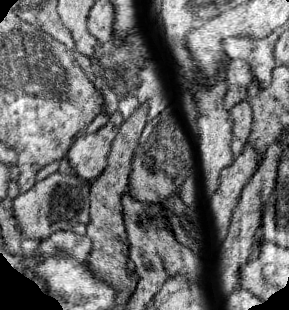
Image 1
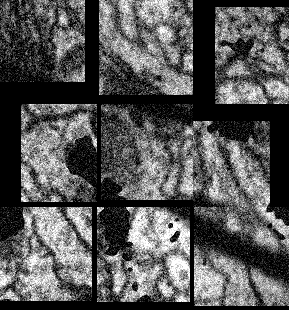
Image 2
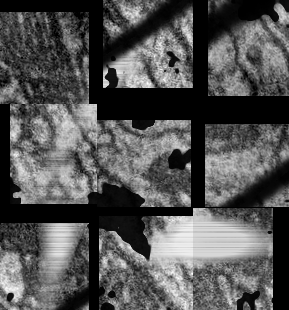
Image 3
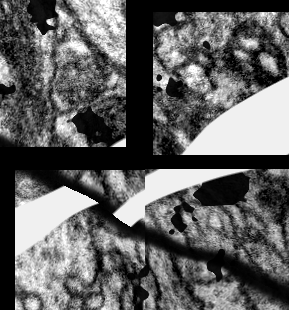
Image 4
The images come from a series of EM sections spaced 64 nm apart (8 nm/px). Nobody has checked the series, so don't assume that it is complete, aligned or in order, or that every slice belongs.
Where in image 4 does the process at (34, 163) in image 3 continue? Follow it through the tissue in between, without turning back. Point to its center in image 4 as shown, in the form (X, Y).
(226, 304)

